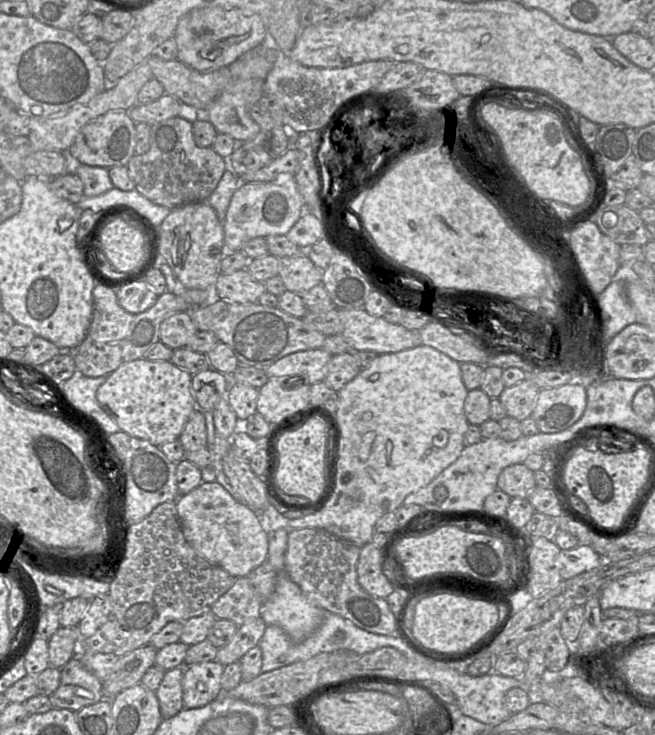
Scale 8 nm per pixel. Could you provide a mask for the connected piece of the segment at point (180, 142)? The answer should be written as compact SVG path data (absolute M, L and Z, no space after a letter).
M179 116L151 125L150 149L143 155L134 154L127 164L129 176L135 184L135 189L155 204L175 209L184 204L206 202L218 186L225 171L233 169L228 159L223 159L212 147L198 147L194 140L193 123Z

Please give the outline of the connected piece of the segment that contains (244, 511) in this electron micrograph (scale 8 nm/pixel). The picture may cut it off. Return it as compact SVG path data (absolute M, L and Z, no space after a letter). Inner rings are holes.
M218 482L205 483L175 501L184 538L196 553L234 578L247 577L267 561L268 529L259 513L238 502Z

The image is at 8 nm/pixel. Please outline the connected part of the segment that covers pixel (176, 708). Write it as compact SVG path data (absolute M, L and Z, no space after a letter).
M184 667L167 670L155 692L163 719L171 718L184 709L182 700L183 673Z

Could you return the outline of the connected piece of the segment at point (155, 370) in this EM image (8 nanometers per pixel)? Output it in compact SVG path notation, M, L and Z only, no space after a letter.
M140 358L122 364L106 376L105 382L96 391L96 399L103 411L118 425L120 431L159 447L164 443L179 440L190 414L197 408L191 381L192 374L171 361Z

